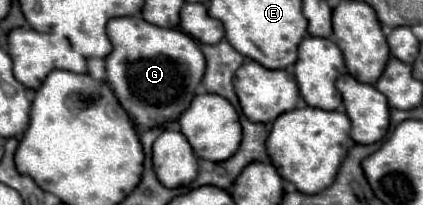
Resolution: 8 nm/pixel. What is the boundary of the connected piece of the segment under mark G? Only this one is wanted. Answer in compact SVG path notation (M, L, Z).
M142 16L112 18L108 22L108 38L114 44L114 50L105 60L108 82L112 80L110 86L112 86L114 94L118 96L120 104L124 106L124 110L128 112L128 116L134 116L136 124L144 122L146 118L152 118L152 124L158 124L158 122L162 124L164 120L170 120L170 118L176 120L190 106L190 102L194 98L194 94L190 92L190 85L198 85L205 73L206 62L198 43L180 30L154 26L146 20L142 20Z

